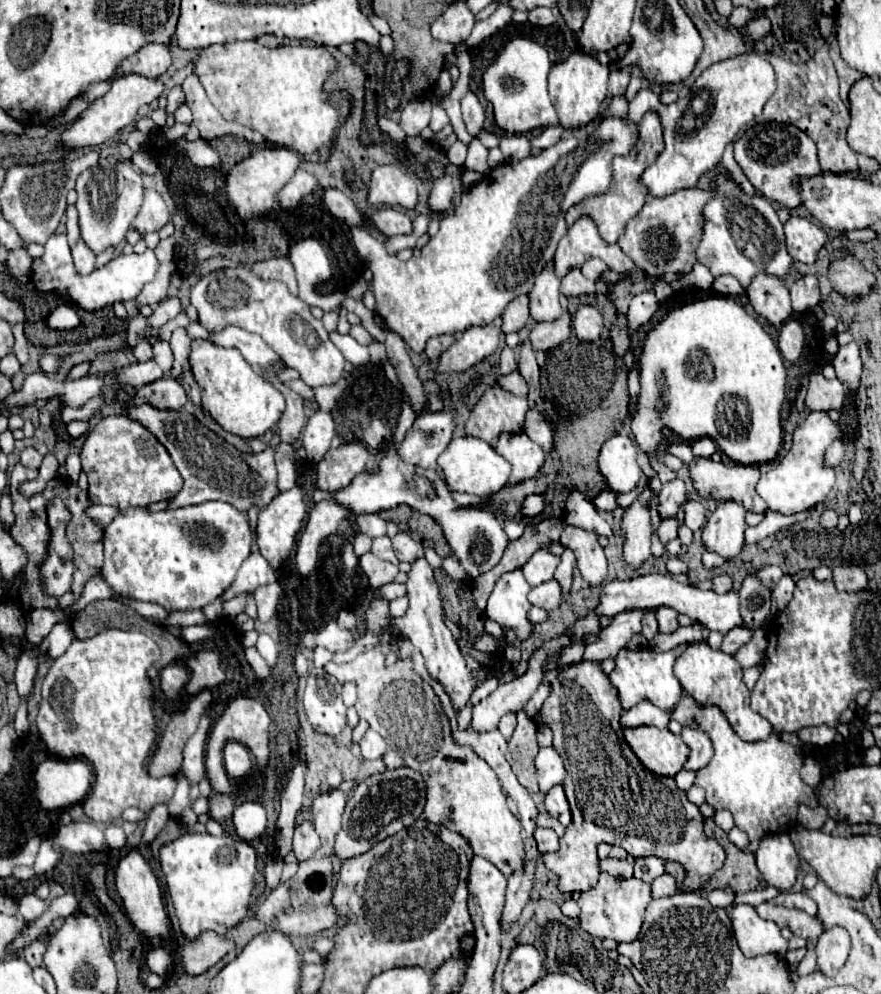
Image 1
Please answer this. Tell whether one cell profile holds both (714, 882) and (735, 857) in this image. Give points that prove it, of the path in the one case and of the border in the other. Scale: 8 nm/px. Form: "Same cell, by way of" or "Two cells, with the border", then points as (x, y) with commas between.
Same cell, by way of (729, 873)

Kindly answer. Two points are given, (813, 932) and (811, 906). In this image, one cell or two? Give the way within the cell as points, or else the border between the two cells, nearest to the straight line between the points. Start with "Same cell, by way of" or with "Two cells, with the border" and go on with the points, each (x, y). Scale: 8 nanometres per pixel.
Two cells, with the border (770, 901), (778, 906), (788, 907), (791, 909), (800, 909), (801, 911), (805, 911), (805, 913), (808, 913), (811, 917), (817, 916)

